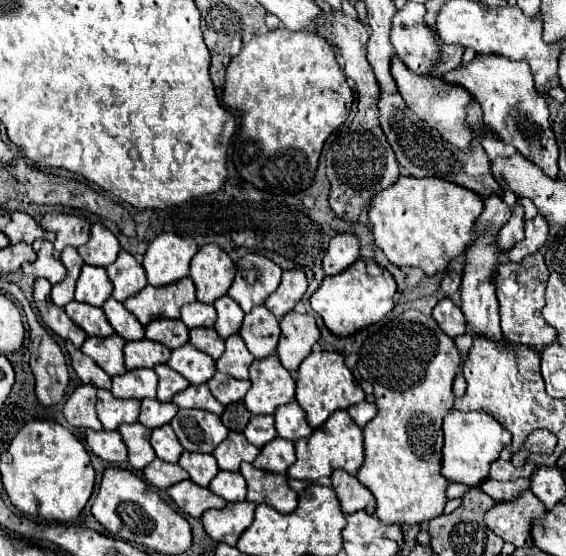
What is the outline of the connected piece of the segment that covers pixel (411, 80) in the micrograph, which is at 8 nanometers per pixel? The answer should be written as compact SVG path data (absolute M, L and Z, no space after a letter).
M393 56L393 60L391 60L391 76L393 76L403 100L407 102L407 106L421 120L425 120L431 128L435 128L441 134L443 140L447 140L449 144L453 144L461 152L471 152L471 148L473 148L471 144L475 140L481 140L481 138L487 138L487 136L493 136L493 138L499 140L499 136L489 126L483 126L483 130L477 130L467 122L467 108L473 102L473 94L467 88L463 88L459 84L451 84L443 78L419 76L419 74L411 72L399 56Z

